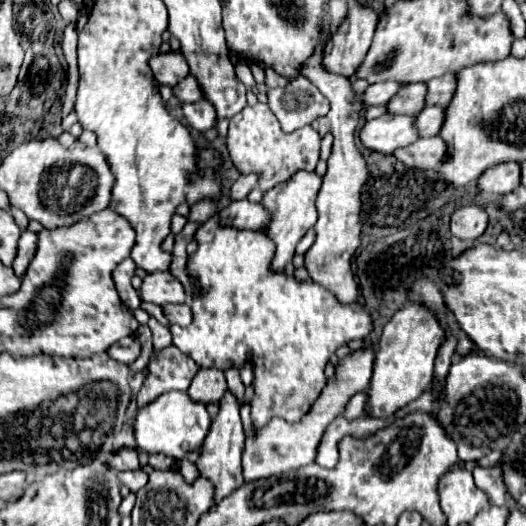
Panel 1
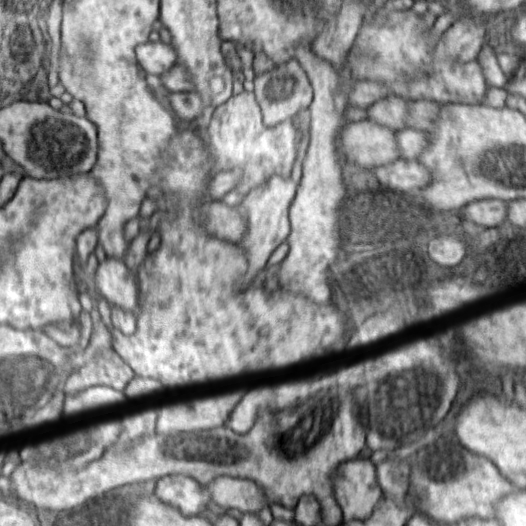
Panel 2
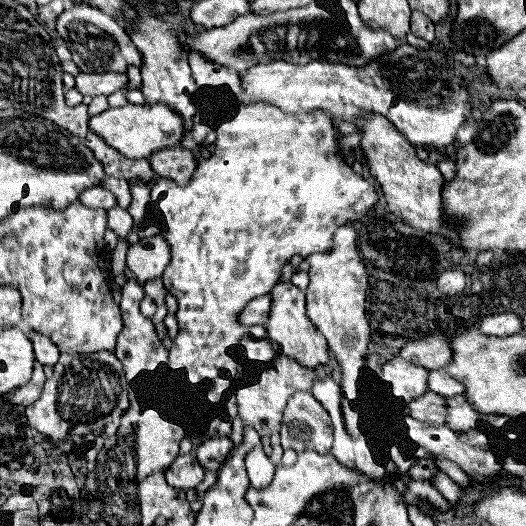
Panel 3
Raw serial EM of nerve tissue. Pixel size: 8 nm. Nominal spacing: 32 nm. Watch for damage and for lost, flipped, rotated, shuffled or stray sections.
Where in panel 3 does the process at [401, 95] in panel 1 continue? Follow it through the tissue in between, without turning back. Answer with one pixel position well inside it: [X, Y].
[429, 407]

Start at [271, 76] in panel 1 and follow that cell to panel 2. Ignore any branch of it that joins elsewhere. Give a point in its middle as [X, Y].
[261, 64]

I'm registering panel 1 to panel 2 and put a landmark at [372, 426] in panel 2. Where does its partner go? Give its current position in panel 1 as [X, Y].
[459, 441]

